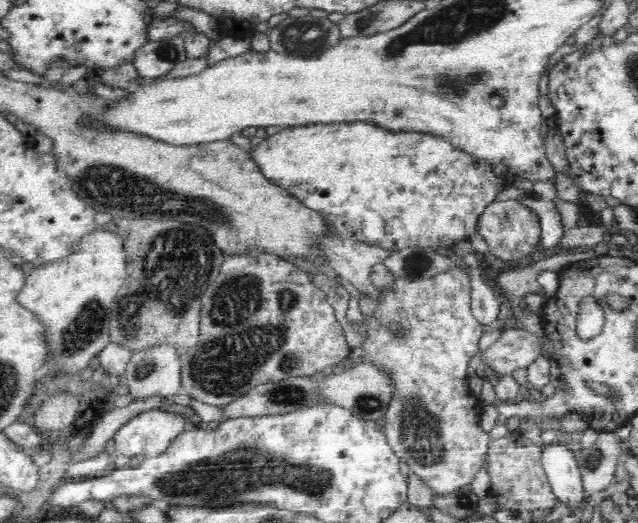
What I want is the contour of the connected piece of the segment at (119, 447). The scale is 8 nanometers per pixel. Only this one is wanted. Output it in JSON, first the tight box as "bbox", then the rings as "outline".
{"bbox":[114,410,187,460],"outline":[[[160,410],[142,412],[140,416],[122,426],[114,438],[115,455],[141,456],[142,460],[154,458],[164,454],[175,442],[175,439],[185,432],[187,420],[184,416]]]}

